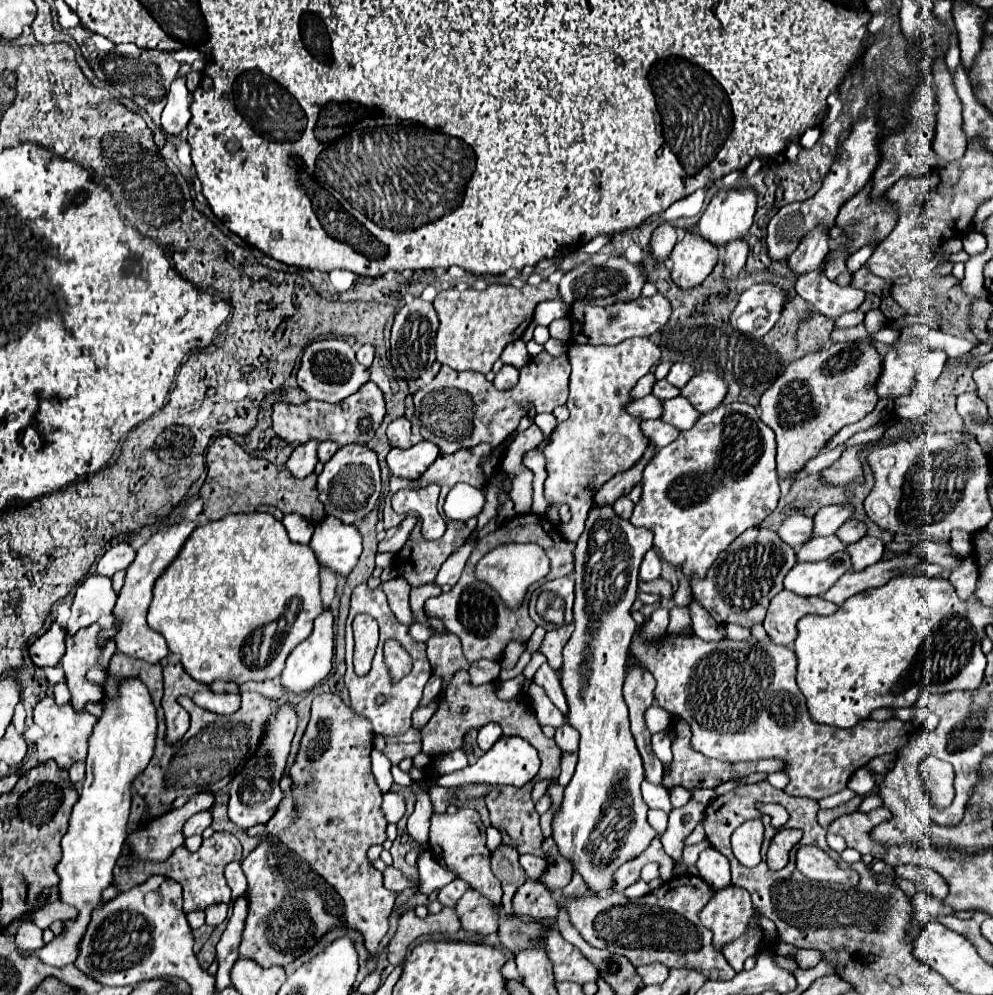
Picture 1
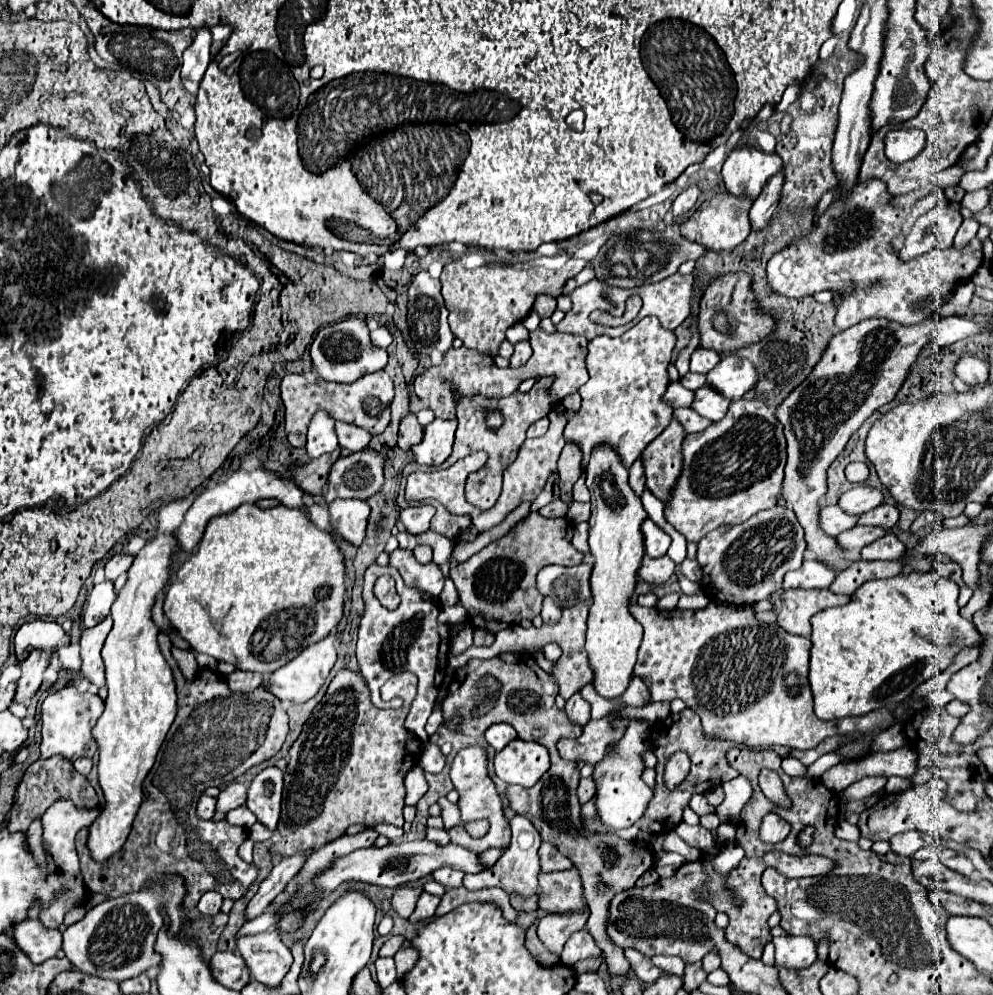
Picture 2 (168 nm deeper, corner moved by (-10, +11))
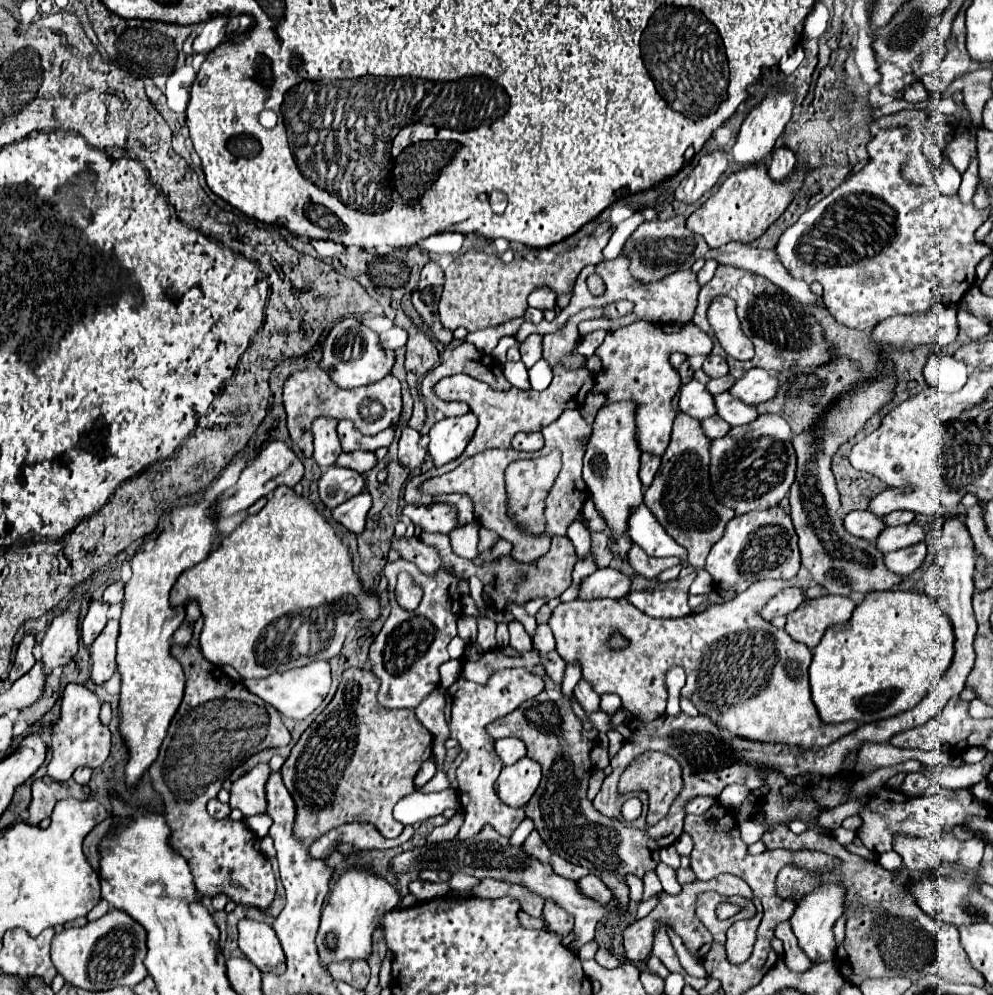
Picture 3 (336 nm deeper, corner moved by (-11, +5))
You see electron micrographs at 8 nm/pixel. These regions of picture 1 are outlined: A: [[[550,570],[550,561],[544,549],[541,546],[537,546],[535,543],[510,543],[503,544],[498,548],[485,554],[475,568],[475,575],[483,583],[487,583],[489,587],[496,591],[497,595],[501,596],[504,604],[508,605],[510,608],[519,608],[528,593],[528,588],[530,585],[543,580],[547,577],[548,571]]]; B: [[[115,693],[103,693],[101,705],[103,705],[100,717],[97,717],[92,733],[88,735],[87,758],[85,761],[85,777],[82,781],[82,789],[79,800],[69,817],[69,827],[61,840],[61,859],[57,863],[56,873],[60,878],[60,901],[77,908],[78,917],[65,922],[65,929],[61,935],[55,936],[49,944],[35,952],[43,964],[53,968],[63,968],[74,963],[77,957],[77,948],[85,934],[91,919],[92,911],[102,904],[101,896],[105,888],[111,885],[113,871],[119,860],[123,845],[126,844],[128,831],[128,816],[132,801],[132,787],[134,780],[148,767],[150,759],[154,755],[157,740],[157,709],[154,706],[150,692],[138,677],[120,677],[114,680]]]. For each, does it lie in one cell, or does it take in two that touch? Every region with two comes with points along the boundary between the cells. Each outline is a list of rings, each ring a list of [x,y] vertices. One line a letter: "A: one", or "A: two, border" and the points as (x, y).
A: one
B: one

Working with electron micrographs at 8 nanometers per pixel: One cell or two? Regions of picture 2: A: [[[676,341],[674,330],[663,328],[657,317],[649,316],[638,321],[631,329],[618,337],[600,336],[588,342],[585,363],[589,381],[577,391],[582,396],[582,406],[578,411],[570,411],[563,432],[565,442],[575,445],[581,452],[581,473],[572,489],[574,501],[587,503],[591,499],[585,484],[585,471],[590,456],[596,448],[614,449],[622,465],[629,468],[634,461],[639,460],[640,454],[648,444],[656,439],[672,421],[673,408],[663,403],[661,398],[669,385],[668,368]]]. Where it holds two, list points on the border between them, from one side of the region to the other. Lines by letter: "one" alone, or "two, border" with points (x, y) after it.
A: one

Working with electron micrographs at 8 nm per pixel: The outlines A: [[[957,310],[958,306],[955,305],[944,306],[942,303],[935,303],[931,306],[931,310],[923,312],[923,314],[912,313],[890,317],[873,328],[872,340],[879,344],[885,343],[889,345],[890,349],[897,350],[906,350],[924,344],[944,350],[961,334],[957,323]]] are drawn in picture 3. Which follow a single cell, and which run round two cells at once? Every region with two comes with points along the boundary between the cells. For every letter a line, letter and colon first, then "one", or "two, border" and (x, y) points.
A: one

